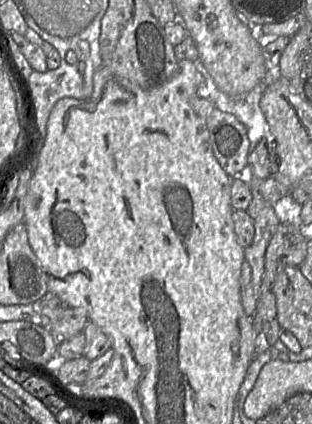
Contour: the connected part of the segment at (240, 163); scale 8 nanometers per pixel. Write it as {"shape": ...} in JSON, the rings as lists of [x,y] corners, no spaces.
{"shape":[[[214,108],[207,117],[209,140],[217,161],[232,178],[236,177],[249,162],[252,144],[247,128],[232,114]]]}

